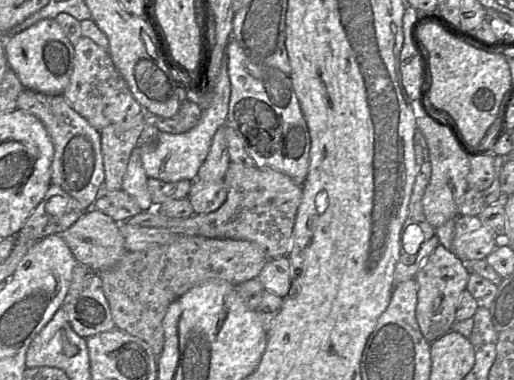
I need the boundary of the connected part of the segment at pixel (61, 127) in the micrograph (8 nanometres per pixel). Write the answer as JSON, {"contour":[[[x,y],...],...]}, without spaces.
{"contour":[[[25,89],[16,99],[17,109],[36,116],[44,125],[54,146],[52,161],[51,184],[63,189],[68,195],[76,199],[86,211],[92,208],[94,201],[101,194],[105,179],[103,157],[101,150],[101,137],[97,129],[77,113],[62,94],[45,94]]]}

